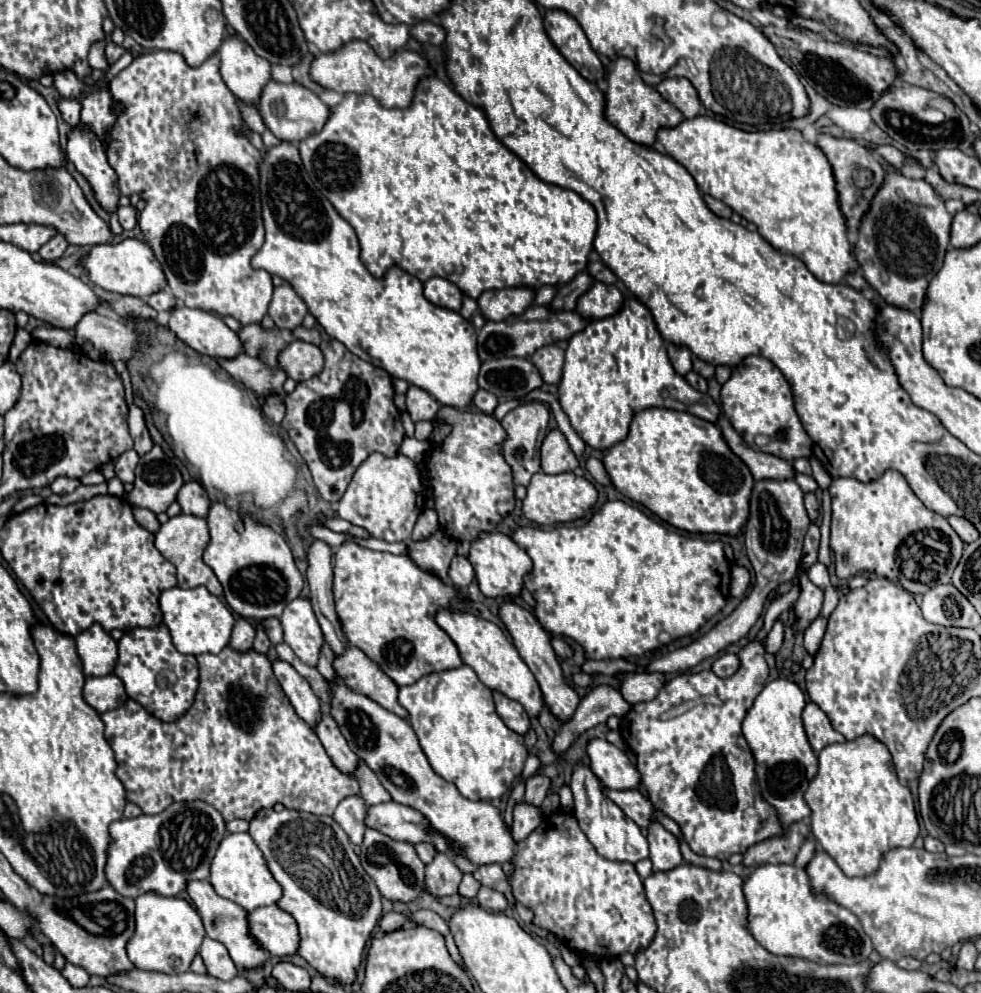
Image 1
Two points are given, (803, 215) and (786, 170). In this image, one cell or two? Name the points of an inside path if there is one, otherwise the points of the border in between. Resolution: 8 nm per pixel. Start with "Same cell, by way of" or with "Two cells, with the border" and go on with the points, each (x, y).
Same cell, by way of (801, 208)

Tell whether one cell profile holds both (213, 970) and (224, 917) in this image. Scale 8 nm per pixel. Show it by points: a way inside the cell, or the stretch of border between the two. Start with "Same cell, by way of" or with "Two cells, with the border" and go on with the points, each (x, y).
Two cells, with the border (206, 936), (225, 945), (238, 970)

